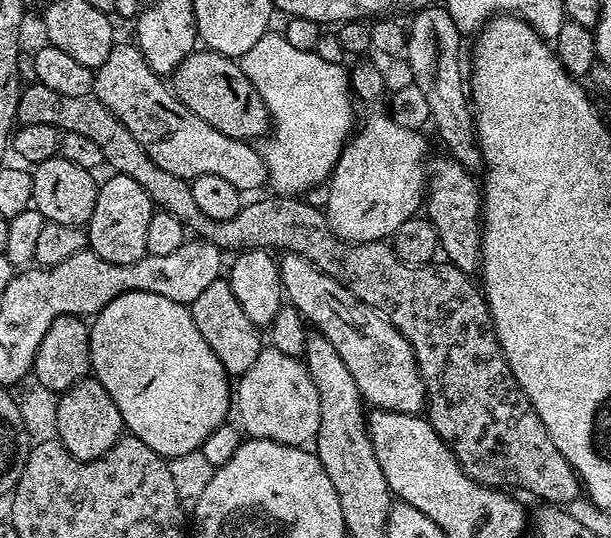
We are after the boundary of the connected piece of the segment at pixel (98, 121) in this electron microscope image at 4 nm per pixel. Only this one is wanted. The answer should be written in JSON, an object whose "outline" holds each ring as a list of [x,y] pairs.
{"outline":[[[31,83],[22,90],[20,95],[19,111],[17,118],[19,125],[52,125],[54,129],[63,133],[72,133],[73,135],[85,135],[87,138],[99,148],[104,162],[108,166],[112,165],[115,173],[125,175],[129,179],[137,179],[137,183],[141,183],[141,187],[145,187],[145,191],[151,196],[152,202],[162,212],[173,215],[176,219],[181,219],[188,231],[196,238],[213,243],[213,247],[222,249],[228,254],[234,255],[244,249],[266,249],[268,251],[286,251],[288,253],[296,253],[297,256],[303,257],[309,263],[313,264],[325,275],[331,276],[337,283],[343,284],[350,292],[359,300],[363,300],[369,307],[375,309],[381,316],[388,320],[405,337],[412,348],[413,355],[416,357],[416,365],[419,368],[421,379],[424,381],[424,391],[426,393],[425,416],[430,421],[433,431],[437,431],[437,435],[441,435],[441,439],[449,447],[449,451],[453,451],[455,458],[459,460],[459,466],[465,471],[467,477],[472,477],[477,483],[482,485],[490,485],[492,487],[510,487],[512,490],[524,489],[527,493],[532,493],[535,497],[543,497],[542,499],[548,505],[570,506],[570,501],[575,501],[581,497],[581,482],[579,475],[569,463],[569,459],[565,459],[565,455],[561,455],[561,451],[557,451],[557,443],[553,443],[553,439],[549,439],[549,431],[545,431],[545,423],[541,423],[541,415],[537,415],[537,411],[533,407],[533,403],[529,403],[529,399],[525,395],[525,391],[521,391],[521,387],[517,383],[517,379],[513,375],[513,371],[509,367],[509,363],[505,359],[505,355],[499,346],[499,340],[495,334],[495,328],[491,322],[491,312],[487,306],[487,298],[483,296],[480,286],[471,282],[472,278],[461,272],[455,265],[450,263],[432,263],[429,265],[407,265],[401,259],[397,259],[394,255],[387,257],[363,257],[363,249],[365,249],[362,241],[343,241],[336,233],[331,232],[327,225],[327,214],[320,206],[311,205],[305,199],[299,201],[295,197],[263,197],[260,201],[251,201],[244,204],[237,211],[237,215],[233,215],[233,219],[209,219],[205,215],[205,211],[201,211],[201,207],[197,207],[196,201],[193,199],[190,188],[185,184],[184,178],[177,175],[169,175],[169,171],[161,171],[161,167],[157,167],[157,163],[153,163],[153,159],[149,159],[149,155],[145,155],[145,147],[141,147],[141,143],[137,143],[137,139],[133,139],[133,134],[129,132],[129,127],[125,127],[125,123],[121,123],[121,119],[117,119],[117,115],[113,115],[113,111],[109,111],[109,107],[105,107],[105,103],[101,103],[96,97],[82,97],[81,95],[61,95],[57,91],[53,91],[49,87],[38,83]]]}

